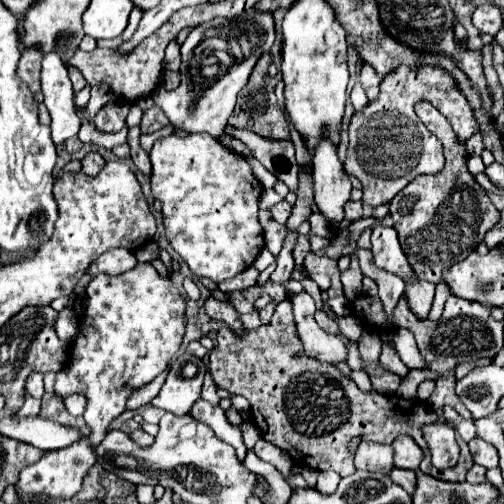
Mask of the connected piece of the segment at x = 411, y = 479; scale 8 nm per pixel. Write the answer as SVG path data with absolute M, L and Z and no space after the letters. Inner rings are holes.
M392 468L392 472L388 474L390 480L398 486L402 486L408 494L414 492L414 486L416 486L416 474L412 470L402 470L402 468Z

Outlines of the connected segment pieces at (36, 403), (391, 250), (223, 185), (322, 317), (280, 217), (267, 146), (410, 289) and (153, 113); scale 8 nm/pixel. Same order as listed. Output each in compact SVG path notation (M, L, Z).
M26 393L26 400L22 408L17 412L16 415L19 417L36 416L40 413L41 401L32 398Z
M376 224L372 228L372 238L374 238L374 264L378 268L384 268L384 270L400 276L404 282L418 280L416 272L412 272L412 266L408 264L404 250L400 248L398 234L394 228Z
M208 134L166 136L154 142L150 150L152 162L152 196L162 202L162 224L166 240L184 258L196 278L208 278L216 284L232 280L236 274L252 266L264 248L264 232L258 222L258 202L264 192L244 156L224 148L220 140Z
M318 310L316 314L314 314L314 320L326 330L326 332L330 332L330 334L336 334L336 330L338 330L338 326L336 326L336 322L334 320L330 320L322 310Z
M282 200L282 202L278 202L276 206L272 206L272 218L276 220L276 222L280 222L280 224L284 224L286 220L288 220L288 216L290 216L290 212L292 212L292 206L286 202L286 200Z
M230 124L226 126L226 132L240 138L252 150L254 158L272 174L276 174L290 190L298 188L298 164L296 164L296 156L294 156L296 148L292 140L284 140L284 142L270 140L256 132L242 130Z
M416 282L416 284L406 284L404 296L408 298L410 310L416 312L416 316L426 318L432 306L434 298L434 284L432 282Z
M152 106L150 110L144 112L142 122L140 122L140 130L142 130L142 134L148 134L148 132L156 132L156 130L168 126L168 124L170 124L170 122L168 122L168 118L164 116L164 112L162 112L158 106Z

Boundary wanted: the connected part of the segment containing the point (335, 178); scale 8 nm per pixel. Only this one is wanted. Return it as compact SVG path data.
M328 136L320 140L320 148L312 154L312 166L316 206L330 220L332 228L338 230L338 222L344 218L342 206L350 200L352 184L338 158L338 146Z

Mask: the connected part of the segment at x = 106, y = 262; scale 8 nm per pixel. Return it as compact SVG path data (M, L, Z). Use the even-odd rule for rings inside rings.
M112 248L108 252L104 252L90 268L88 272L92 276L104 272L104 274L110 274L110 276L118 276L118 274L124 274L128 272L130 268L134 268L138 264L136 256L132 250L126 250L126 248Z

